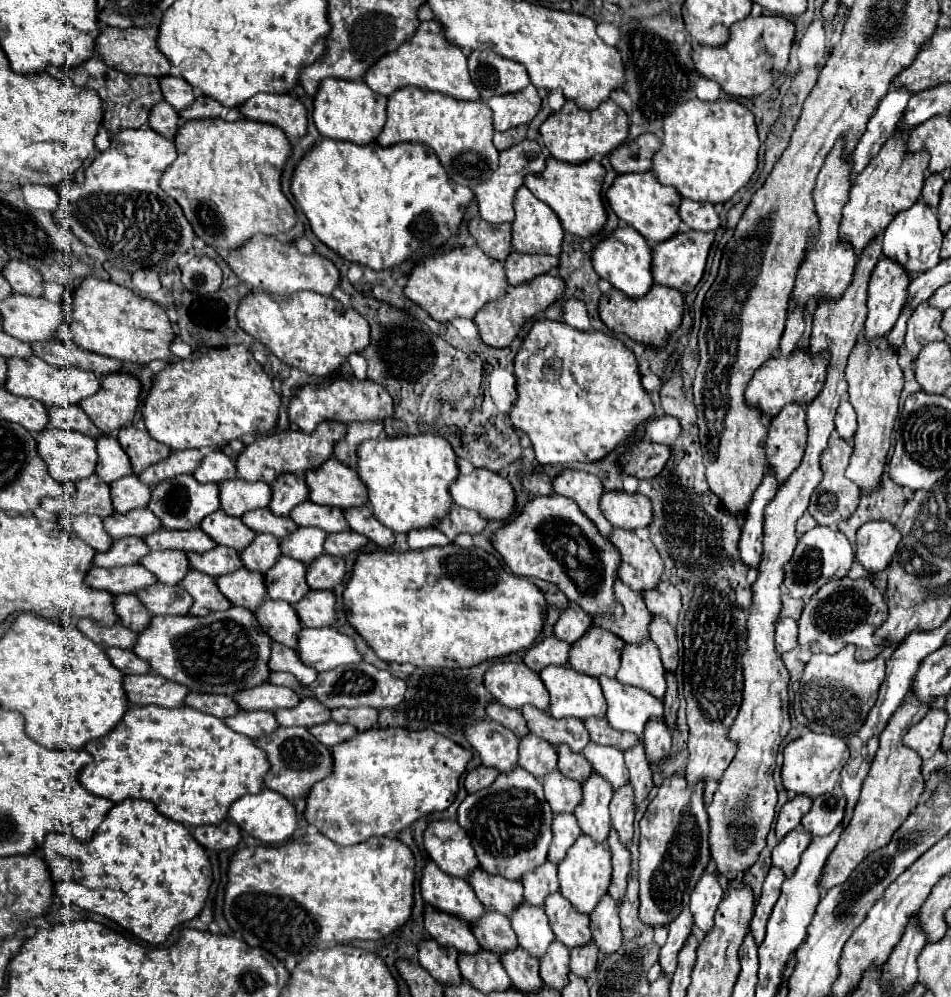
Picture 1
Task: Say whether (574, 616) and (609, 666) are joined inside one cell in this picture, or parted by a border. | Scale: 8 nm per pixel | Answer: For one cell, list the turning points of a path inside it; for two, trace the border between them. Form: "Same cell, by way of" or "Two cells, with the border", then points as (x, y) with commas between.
Two cells, with the border (571, 646), (574, 643), (577, 643), (578, 639), (581, 639), (584, 635), (586, 635), (586, 633), (589, 632), (590, 627), (592, 627), (593, 624)

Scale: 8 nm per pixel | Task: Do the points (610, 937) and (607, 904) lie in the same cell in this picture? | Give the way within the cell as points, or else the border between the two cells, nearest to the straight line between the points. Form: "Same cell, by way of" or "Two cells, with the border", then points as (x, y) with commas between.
Same cell, by way of (606, 932)

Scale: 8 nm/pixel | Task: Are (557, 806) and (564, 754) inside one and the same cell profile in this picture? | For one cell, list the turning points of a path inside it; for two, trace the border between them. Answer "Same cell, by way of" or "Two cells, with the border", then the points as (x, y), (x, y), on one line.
Two cells, with the border (558, 770), (560, 770), (565, 776), (568, 776), (570, 779), (575, 779), (576, 781), (579, 781), (582, 784)

